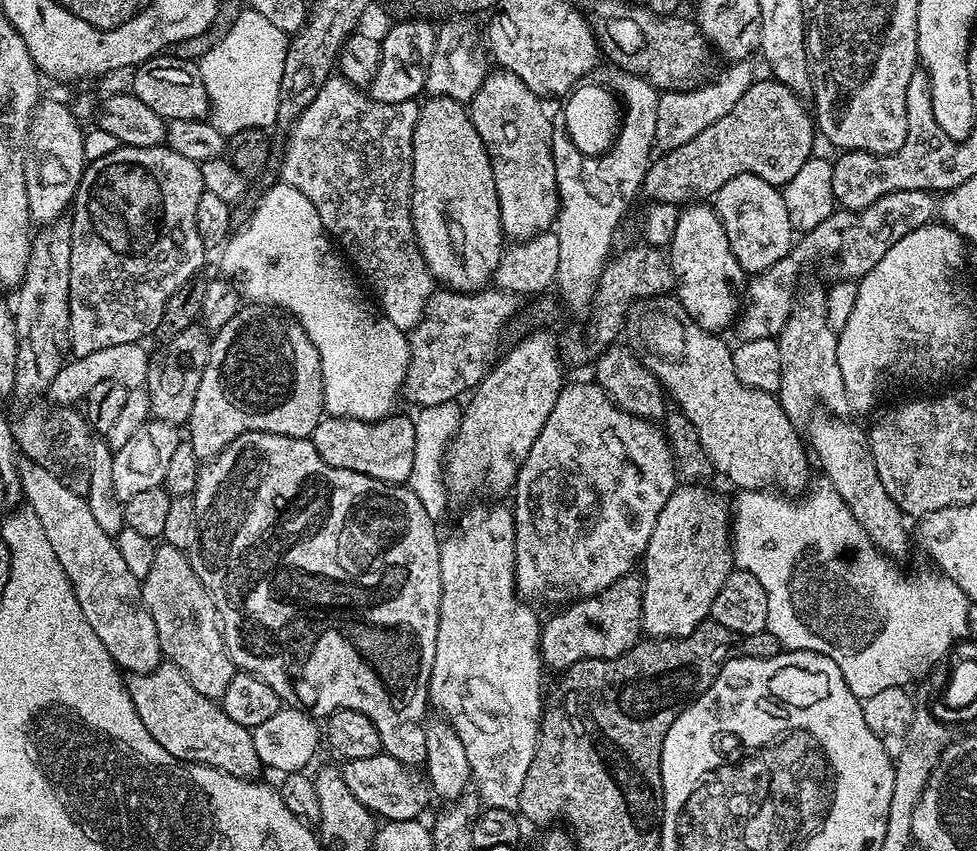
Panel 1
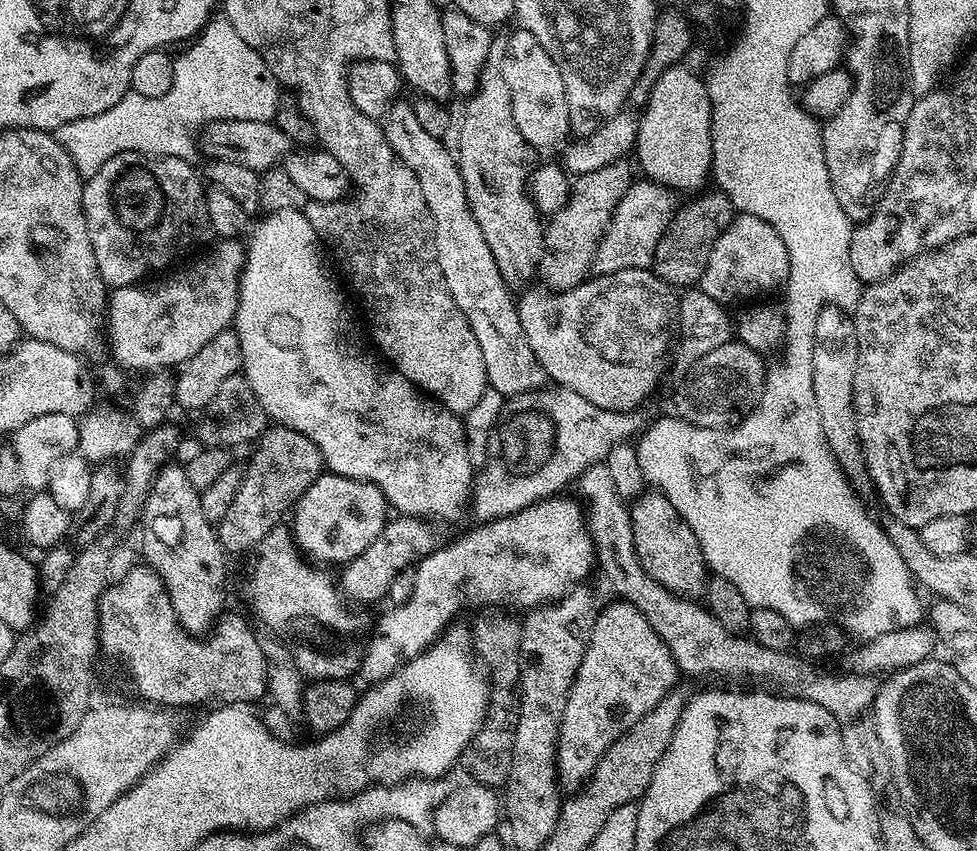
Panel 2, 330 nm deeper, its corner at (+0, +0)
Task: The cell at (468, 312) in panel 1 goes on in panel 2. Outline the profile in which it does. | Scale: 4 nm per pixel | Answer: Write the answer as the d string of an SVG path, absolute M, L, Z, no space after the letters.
M627 159L619 160L610 166L602 166L602 170L594 170L585 176L575 177L574 183L571 185L569 200L564 208L550 216L544 230L544 253L538 269L538 280L545 284L541 285L548 292L565 292L589 279L592 259L610 226L618 202L622 202L622 194L626 194L628 187L634 183L633 165L631 163L628 165L628 163Z

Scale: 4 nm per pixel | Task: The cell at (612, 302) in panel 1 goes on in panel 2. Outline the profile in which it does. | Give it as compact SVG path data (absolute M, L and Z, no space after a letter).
M705 191L703 194L689 199L692 201L685 208L684 205L679 207L672 216L670 226L658 242L658 250L652 259L651 271L655 272L669 286L677 286L676 284L692 286L700 281L704 273L704 263L710 258L710 250L714 246L714 242L718 242L722 230L726 230L726 226L730 226L734 215L730 198L725 192L711 191Z

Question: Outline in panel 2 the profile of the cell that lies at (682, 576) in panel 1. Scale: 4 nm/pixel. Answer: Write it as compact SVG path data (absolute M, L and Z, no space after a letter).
M617 599L616 604L608 604L596 613L594 630L590 634L590 642L586 646L586 654L582 658L582 666L578 666L576 681L566 702L566 710L562 714L562 726L557 735L556 775L559 787L565 793L575 794L587 784L592 771L598 766L602 754L624 732L629 732L662 698L677 687L676 679L682 676L680 667L674 662L666 642L646 622L646 618L632 604Z

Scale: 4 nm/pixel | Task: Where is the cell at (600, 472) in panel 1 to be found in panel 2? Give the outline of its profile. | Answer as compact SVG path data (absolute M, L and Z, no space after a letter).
M568 494L550 496L546 500L541 500L539 504L531 504L509 516L503 516L497 520L477 523L475 526L472 526L476 528L470 529L465 536L452 541L450 544L446 545L445 548L440 548L440 546L433 547L432 553L422 557L415 565L414 571L416 577L414 578L414 590L412 596L410 596L405 604L389 607L389 612L381 618L380 625L376 628L376 633L374 633L375 628L371 633L370 639L367 641L364 650L364 658L360 661L360 671L358 673L359 679L364 679L366 682L365 685L375 686L379 684L381 680L385 680L388 676L393 676L399 668L403 668L404 665L409 664L414 657L421 656L427 648L431 648L432 645L445 634L446 629L453 623L451 620L454 619L463 608L478 608L476 610L517 610L516 608L531 610L533 608L543 608L546 604L554 604L556 601L562 599L571 588L583 585L585 581L587 581L584 579L591 574L592 568L594 572L594 565L596 564L596 547L593 546L592 536L588 532L585 509L582 507L581 501L579 499L576 500L571 500L571 498L568 497Z

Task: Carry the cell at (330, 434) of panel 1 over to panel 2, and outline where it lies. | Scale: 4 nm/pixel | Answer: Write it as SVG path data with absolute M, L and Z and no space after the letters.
M325 471L302 494L291 516L290 531L296 546L309 561L320 566L343 566L358 558L382 534L390 519L390 505L378 486Z

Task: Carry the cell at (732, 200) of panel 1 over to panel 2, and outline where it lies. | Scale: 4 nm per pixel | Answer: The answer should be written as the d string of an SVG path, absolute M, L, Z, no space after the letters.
M749 212L733 215L730 226L722 230L718 242L710 250L710 258L704 263L704 273L698 281L699 291L710 294L719 304L732 306L735 300L764 298L767 292L775 288L783 289L788 283L790 274L790 258L786 250L786 242L762 218Z

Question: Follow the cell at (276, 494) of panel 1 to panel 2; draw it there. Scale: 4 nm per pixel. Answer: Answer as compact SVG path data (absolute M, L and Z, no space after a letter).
M284 526L271 528L266 538L262 538L262 542L251 553L250 559L252 565L248 568L248 600L252 603L252 612L268 627L267 631L271 635L288 647L300 673L312 682L355 677L360 671L360 661L364 658L368 620L351 612L356 610L346 603L337 581L328 573L331 571L305 559L291 531Z

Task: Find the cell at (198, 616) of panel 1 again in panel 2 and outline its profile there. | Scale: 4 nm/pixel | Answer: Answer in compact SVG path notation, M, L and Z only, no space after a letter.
M169 462L154 478L144 503L143 524L144 541L138 544L143 563L162 578L180 625L192 636L203 637L212 631L225 611L226 553L220 545L213 521L208 520L202 510L200 493L190 486L187 467L180 465L179 468L176 462Z

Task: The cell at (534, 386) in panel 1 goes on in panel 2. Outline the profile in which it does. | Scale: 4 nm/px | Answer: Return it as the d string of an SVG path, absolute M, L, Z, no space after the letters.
M640 178L632 183L626 194L622 194L622 202L618 202L610 226L592 259L591 271L596 276L605 276L623 268L651 269L658 242L678 209L676 200L677 193L657 184L655 180Z

